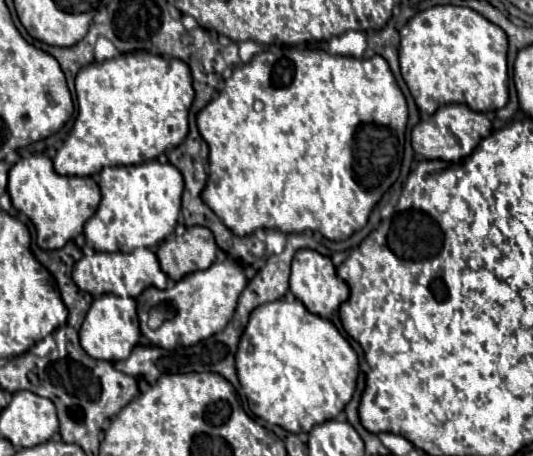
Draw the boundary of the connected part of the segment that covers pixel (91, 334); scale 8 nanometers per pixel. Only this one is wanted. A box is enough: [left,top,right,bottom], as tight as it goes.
[80,294,140,362]

